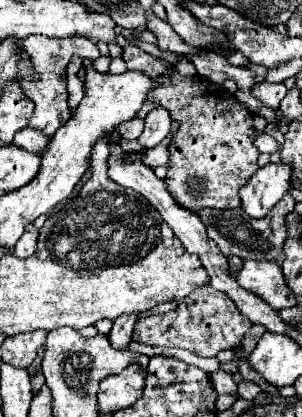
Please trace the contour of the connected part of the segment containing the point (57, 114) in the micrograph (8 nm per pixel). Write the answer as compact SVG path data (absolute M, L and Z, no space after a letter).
M44 35L26 37L22 41L22 45L24 45L24 51L30 55L32 67L34 67L32 75L20 79L24 93L28 93L28 97L32 97L32 101L36 105L36 115L32 117L30 127L52 137L70 117L70 107L66 103L66 99L68 99L66 65L72 55L78 55L82 59L96 57L96 45L92 41L84 41L84 39L50 39Z

